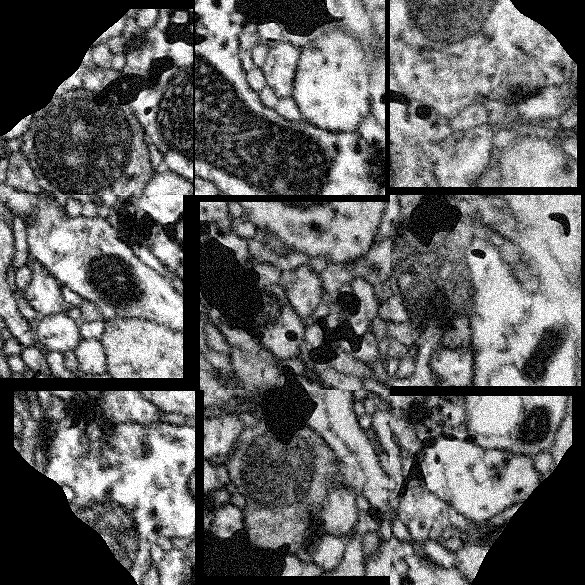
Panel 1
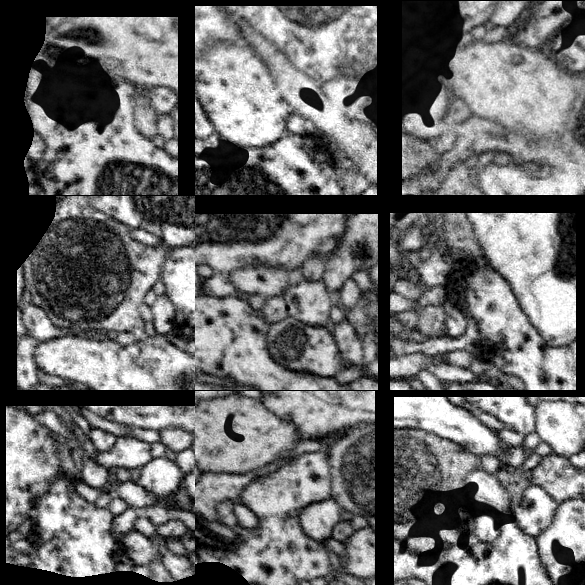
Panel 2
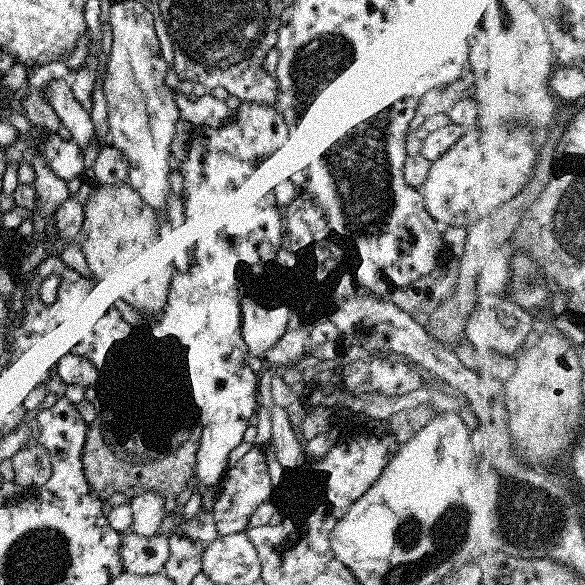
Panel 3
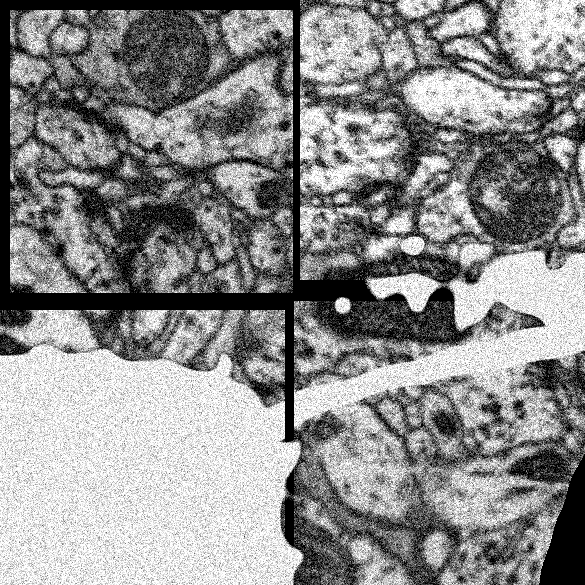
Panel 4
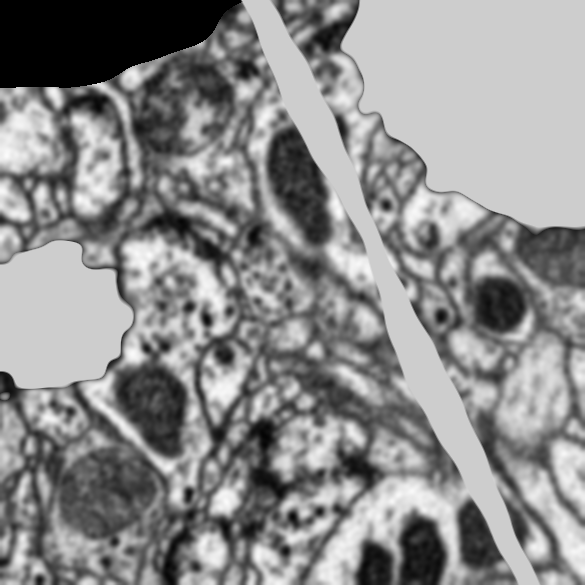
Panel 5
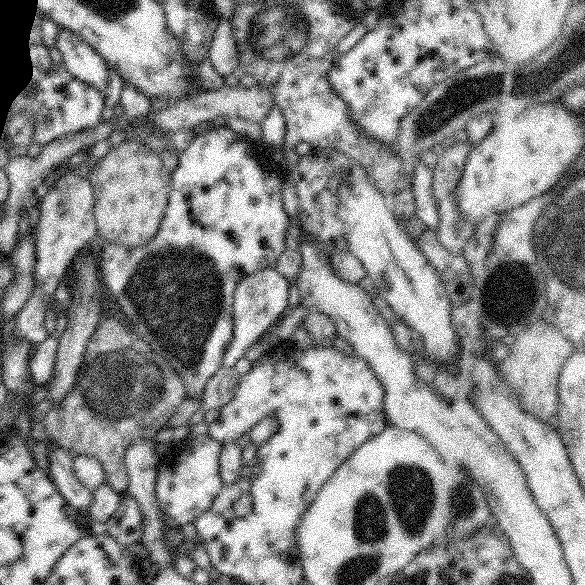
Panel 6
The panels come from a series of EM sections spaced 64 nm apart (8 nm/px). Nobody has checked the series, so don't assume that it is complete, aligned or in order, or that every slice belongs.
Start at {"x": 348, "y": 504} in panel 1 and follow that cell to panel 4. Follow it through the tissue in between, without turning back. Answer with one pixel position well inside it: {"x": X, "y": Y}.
{"x": 68, "y": 40}

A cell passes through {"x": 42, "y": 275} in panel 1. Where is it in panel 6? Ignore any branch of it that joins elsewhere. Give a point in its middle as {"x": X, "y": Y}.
{"x": 81, "y": 62}

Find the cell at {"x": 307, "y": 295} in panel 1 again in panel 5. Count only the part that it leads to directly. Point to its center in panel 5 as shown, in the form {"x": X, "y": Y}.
{"x": 291, "y": 337}

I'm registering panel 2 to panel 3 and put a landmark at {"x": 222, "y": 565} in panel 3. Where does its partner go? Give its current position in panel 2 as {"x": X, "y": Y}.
{"x": 567, "y": 439}

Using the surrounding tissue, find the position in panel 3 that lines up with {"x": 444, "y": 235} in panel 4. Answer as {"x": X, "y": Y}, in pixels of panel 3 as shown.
{"x": 276, "y": 81}

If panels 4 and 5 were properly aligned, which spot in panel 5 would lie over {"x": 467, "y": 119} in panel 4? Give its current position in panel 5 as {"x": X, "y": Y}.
{"x": 114, "y": 177}

